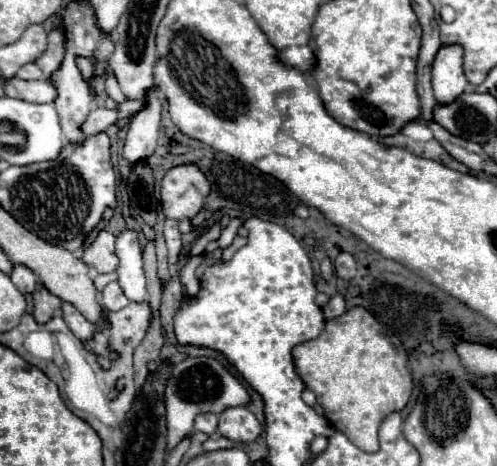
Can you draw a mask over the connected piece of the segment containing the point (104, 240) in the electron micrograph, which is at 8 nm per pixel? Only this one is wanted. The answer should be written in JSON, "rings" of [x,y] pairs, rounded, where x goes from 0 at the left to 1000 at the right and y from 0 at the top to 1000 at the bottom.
{"rings":[[[203,494],[187,515],[187,524],[167,536],[167,558],[191,567],[199,584],[227,584],[235,575],[231,506],[215,494]]]}

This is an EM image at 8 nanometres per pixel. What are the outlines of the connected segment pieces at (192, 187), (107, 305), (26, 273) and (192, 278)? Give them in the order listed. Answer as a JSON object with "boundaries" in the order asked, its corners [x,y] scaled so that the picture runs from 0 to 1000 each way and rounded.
{"boundaries":[[[[392,352],[348,356],[324,395],[324,442],[336,468],[388,468],[412,438],[425,391]]],[[[219,605],[207,622],[207,661],[211,665],[243,665],[260,652],[256,635],[247,631],[243,614],[235,605]]],[[[26,571],[26,584],[22,584],[22,601],[30,605],[30,614],[54,631],[54,627],[66,627],[70,614],[74,614],[74,592],[66,588],[66,579],[58,579],[54,571]]],[[[388,549],[388,554],[380,554],[380,562],[360,579],[360,601],[364,601],[364,614],[368,614],[376,639],[396,639],[396,631],[400,631],[400,601],[396,601],[396,592],[392,592],[392,579],[396,579],[396,571],[404,567],[404,558],[408,558],[408,549]]]]}

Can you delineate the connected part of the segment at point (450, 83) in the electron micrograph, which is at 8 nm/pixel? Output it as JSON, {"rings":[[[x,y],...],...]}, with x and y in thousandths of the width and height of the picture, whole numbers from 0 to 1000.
{"rings":[[[895,94],[883,103],[871,129],[871,197],[883,223],[911,219],[940,189],[932,159],[932,99]]]}

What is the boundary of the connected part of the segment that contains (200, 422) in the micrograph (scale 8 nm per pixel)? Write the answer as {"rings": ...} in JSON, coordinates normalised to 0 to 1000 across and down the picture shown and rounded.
{"rings":[[[400,888],[392,897],[392,923],[429,931],[437,923],[437,888]]]}

